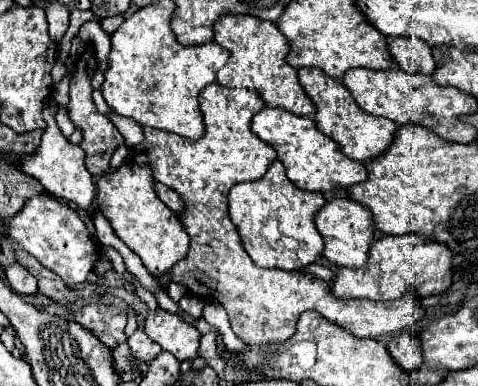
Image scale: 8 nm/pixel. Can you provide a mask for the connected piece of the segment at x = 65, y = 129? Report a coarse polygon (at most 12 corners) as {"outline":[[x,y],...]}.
{"outline":[[59,104],[55,117],[63,135],[69,138],[75,127],[65,108]]}

